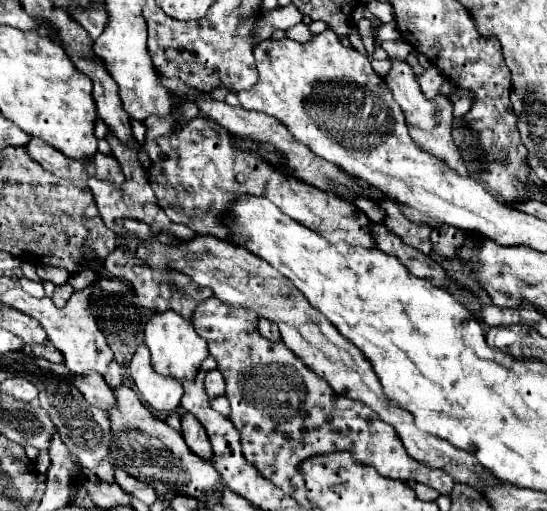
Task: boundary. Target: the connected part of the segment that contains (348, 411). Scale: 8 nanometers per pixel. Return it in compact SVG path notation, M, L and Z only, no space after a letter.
M208 297L196 307L192 315L192 323L198 335L208 339L210 355L218 359L218 369L224 371L228 375L228 383L232 383L232 387L226 387L226 397L232 407L230 421L236 425L236 429L242 435L244 457L248 459L248 463L252 463L260 471L264 479L280 487L284 493L306 495L304 479L300 471L296 469L302 459L308 459L308 455L326 455L332 451L348 449L356 455L356 459L360 459L360 463L370 463L384 477L426 483L428 487L434 487L442 495L450 495L454 479L446 471L432 469L412 459L404 451L404 445L400 443L400 437L396 435L396 431L392 431L388 423L376 417L376 413L368 405L346 399L342 413L332 413L338 401L332 387L328 387L324 379L318 379L318 375L312 375L312 371L308 371L308 367L304 367L304 363L300 363L300 359L296 359L296 355L292 355L292 351L284 347L284 343L272 343L266 337L262 337L258 333L256 313L246 311L246 309L232 309L224 305L222 301L218 301L216 297Z

